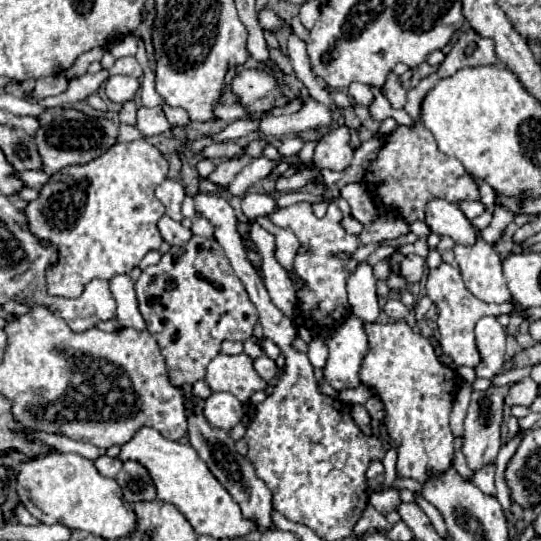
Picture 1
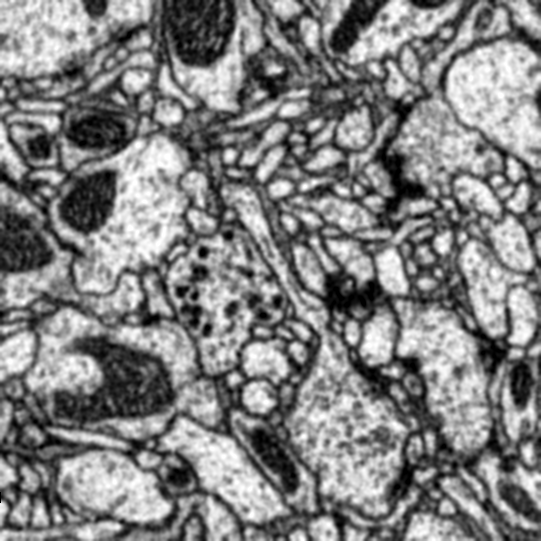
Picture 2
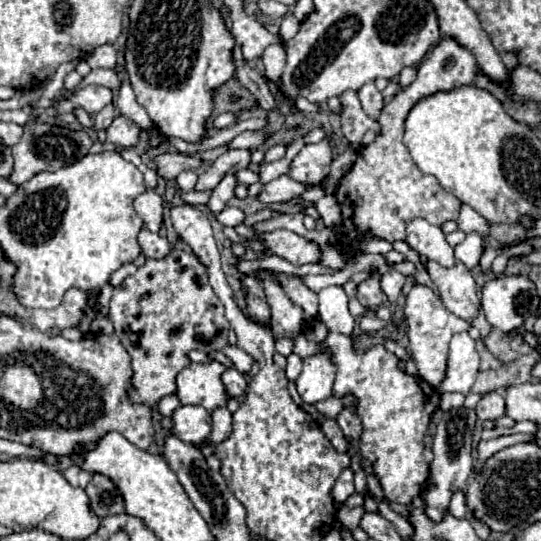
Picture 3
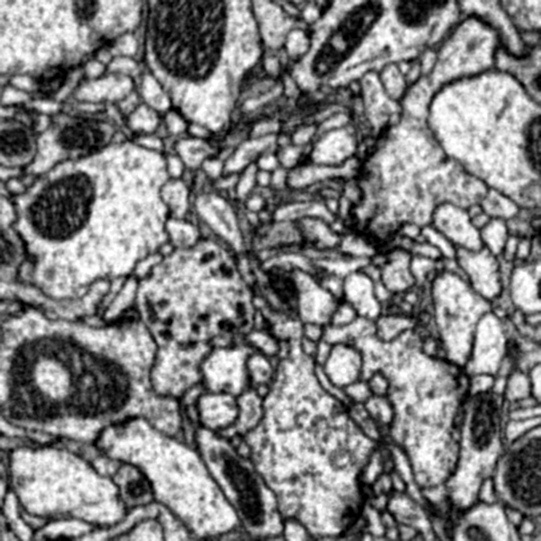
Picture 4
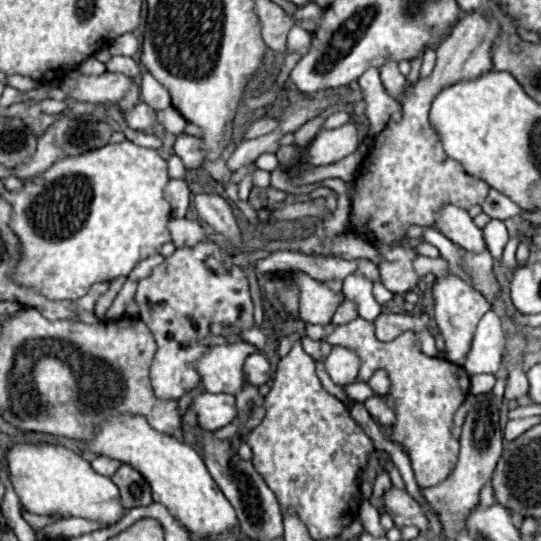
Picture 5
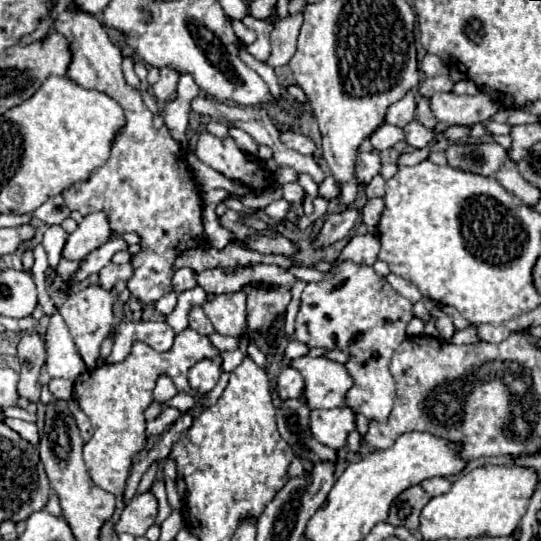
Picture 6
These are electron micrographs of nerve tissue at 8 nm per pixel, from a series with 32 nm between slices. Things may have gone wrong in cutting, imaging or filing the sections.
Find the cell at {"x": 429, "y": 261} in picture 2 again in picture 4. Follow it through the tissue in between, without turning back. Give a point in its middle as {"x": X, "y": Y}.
{"x": 397, "y": 278}

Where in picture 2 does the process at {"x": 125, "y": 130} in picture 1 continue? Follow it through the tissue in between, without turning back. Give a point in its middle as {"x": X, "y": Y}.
{"x": 147, "y": 126}

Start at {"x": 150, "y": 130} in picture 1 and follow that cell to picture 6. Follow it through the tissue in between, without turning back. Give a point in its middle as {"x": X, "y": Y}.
{"x": 415, "y": 135}

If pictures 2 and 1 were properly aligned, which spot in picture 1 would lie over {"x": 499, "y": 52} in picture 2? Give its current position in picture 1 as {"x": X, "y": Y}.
{"x": 483, "y": 82}

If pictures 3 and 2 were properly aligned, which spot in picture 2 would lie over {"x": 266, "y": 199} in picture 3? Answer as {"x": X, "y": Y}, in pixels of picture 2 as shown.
{"x": 313, "y": 168}

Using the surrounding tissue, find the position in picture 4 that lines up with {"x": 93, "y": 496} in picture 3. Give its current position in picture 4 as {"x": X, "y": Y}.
{"x": 123, "y": 485}

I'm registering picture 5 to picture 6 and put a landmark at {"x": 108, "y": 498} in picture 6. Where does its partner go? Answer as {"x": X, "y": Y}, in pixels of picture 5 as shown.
{"x": 431, "y": 491}

